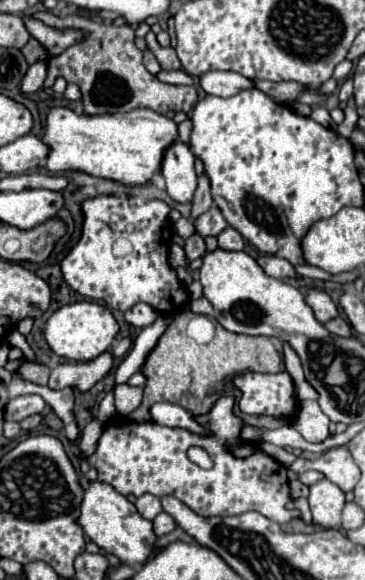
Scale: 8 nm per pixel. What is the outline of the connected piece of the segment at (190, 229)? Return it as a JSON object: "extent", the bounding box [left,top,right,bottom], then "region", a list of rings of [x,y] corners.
{"extent":[174,217,195,240],"region":[[[181,217],[178,221],[174,223],[174,229],[176,233],[184,240],[186,240],[188,237],[195,233],[193,223],[183,217]]]}

